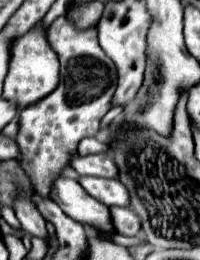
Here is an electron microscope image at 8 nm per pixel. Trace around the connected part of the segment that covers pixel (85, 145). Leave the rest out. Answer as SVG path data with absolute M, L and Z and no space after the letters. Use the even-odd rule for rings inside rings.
M84 138L78 144L78 152L80 154L94 154L94 152L108 152L108 146L98 142L96 138Z

